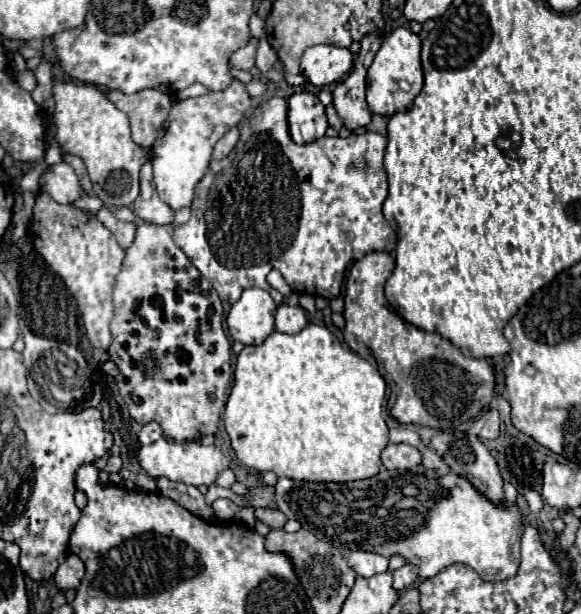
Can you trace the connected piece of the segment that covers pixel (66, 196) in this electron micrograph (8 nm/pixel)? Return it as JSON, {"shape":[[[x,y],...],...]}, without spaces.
{"shape":[[[66,161],[46,167],[40,177],[40,191],[46,191],[56,203],[74,203],[82,197],[78,177]]]}

